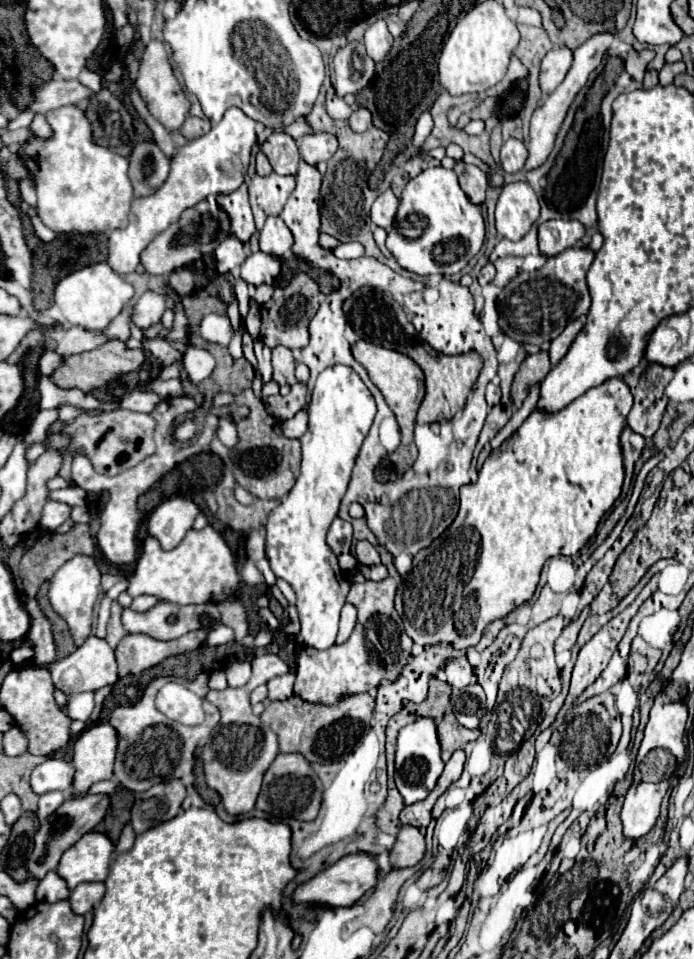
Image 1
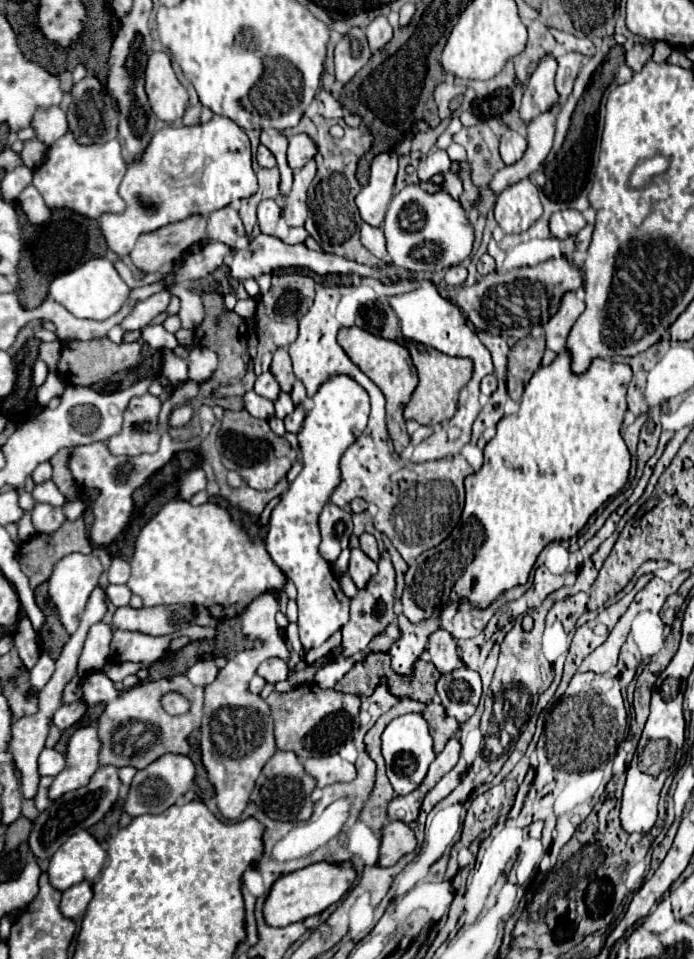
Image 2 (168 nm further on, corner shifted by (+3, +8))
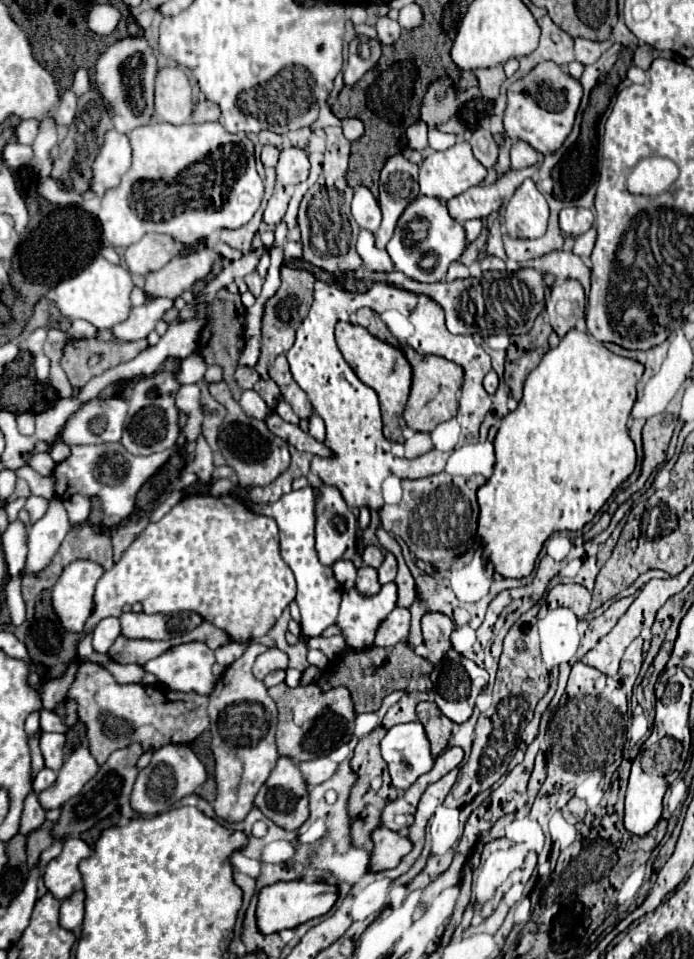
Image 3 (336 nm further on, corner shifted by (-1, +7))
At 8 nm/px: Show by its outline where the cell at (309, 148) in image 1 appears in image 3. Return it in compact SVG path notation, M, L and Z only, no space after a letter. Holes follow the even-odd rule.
M287 147L281 151L277 163L277 183L281 185L297 185L307 179L311 169L309 157L299 147Z

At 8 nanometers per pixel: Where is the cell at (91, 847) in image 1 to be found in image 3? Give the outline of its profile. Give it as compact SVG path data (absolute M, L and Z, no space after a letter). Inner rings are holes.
M71 837L63 843L59 857L51 859L45 869L45 887L59 901L67 899L77 889L83 889L79 861L91 855L89 845L81 837Z

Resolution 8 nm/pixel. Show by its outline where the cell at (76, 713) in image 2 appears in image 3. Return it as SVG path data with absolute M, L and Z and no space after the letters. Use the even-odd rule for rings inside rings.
M43 709L41 713L41 729L49 733L65 733L69 727L63 723L63 719L57 713L49 713Z

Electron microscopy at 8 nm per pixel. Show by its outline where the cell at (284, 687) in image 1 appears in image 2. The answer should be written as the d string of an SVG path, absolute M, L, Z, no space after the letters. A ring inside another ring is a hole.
M269 658L269 660L265 660L265 662L257 668L257 674L263 676L267 682L277 684L277 682L281 682L281 680L287 678L289 668L287 668L287 664L285 664L281 658Z

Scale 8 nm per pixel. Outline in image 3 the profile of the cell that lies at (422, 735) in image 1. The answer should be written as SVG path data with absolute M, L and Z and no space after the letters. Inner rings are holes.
M419 721L399 723L381 741L381 755L389 765L389 775L399 791L409 789L421 775L433 769L429 739Z

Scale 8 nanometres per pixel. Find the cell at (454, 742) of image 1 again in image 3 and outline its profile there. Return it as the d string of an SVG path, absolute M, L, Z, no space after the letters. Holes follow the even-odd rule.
M419 703L417 705L417 717L423 723L425 733L429 737L431 753L433 753L433 757L437 757L449 745L453 721L449 721L441 713L441 709L437 709L437 705L433 705L433 703Z

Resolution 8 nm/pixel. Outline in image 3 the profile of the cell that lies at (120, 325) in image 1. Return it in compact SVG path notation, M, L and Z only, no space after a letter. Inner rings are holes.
M211 249L193 251L181 257L171 259L163 269L153 271L145 279L145 293L147 297L179 297L185 289L193 287L195 281L201 281L209 271L211 265L217 261L217 253Z

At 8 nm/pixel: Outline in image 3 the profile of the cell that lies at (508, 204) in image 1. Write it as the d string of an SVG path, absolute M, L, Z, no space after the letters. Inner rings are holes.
M525 179L505 207L505 225L511 237L535 239L547 229L549 207L531 179Z

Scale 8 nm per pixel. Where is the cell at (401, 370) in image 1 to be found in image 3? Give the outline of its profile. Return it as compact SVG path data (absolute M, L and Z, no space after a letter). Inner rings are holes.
M337 323L335 327L335 339L337 339L337 347L343 353L345 361L351 365L351 369L357 373L357 377L369 385L371 389L377 391L379 401L381 401L381 415L383 415L383 433L389 441L393 443L401 443L403 435L401 435L401 415L411 391L411 379L413 379L413 371L411 365L407 361L407 357L403 355L401 349L379 341L377 337L373 337L365 327L359 325L351 325L351 323Z

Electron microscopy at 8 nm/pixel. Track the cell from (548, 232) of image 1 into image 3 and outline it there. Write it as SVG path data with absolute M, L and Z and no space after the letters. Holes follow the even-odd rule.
M569 207L559 213L559 227L565 235L581 235L593 225L593 211L583 207Z

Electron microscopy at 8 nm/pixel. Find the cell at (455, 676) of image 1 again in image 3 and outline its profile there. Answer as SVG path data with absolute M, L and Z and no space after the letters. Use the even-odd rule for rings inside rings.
M427 613L421 621L425 647L429 649L429 661L437 665L437 661L445 659L451 649L451 633L455 629L453 621L441 613Z

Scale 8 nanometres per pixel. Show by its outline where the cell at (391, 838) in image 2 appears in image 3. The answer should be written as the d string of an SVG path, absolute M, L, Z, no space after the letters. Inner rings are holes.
M385 825L373 831L373 853L369 861L369 871L387 871L399 865L399 861L413 849L409 837L387 829Z

